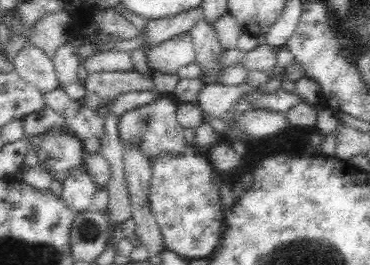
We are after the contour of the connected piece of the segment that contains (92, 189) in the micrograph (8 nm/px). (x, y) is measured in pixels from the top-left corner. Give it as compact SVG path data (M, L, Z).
M83 167L69 168L61 185L63 192L60 197L71 208L73 214L92 208L92 198L98 189Z

